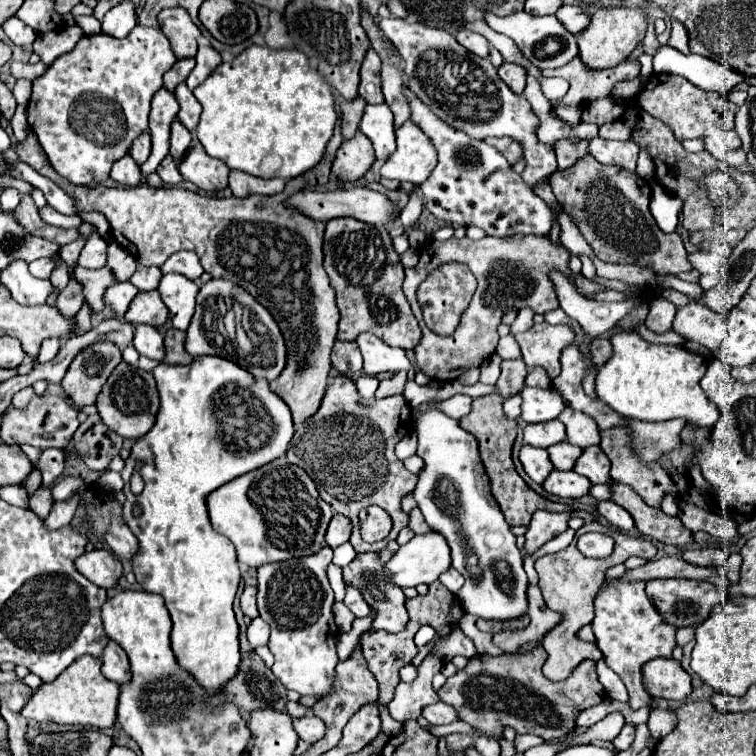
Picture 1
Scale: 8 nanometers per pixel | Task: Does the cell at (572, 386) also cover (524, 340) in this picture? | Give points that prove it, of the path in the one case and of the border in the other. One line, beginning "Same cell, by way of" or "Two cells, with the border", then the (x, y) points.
Two cells, with the border (545, 322), (549, 323), (549, 325), (567, 325), (575, 333), (574, 342), (562, 349), (559, 360), (561, 363), (559, 375), (551, 380)

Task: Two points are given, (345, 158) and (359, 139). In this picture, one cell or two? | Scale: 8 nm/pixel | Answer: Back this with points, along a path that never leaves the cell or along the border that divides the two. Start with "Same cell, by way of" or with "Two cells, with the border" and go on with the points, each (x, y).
Same cell, by way of (347, 159)

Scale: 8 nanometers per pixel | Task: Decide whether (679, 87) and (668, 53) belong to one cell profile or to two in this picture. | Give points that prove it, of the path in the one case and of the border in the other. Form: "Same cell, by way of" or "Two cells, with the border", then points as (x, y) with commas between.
Two cells, with the border (653, 73), (657, 75), (658, 73), (672, 73), (673, 75), (685, 76), (696, 87), (718, 94)

